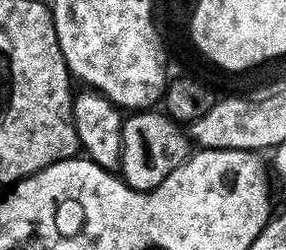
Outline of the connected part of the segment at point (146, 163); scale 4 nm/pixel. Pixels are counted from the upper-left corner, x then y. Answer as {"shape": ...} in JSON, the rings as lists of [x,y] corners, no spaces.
{"shape":[[[147,108],[130,112],[122,119],[122,147],[120,148],[120,177],[133,190],[155,190],[161,182],[192,153],[192,143],[187,131],[175,122],[169,114]]]}

